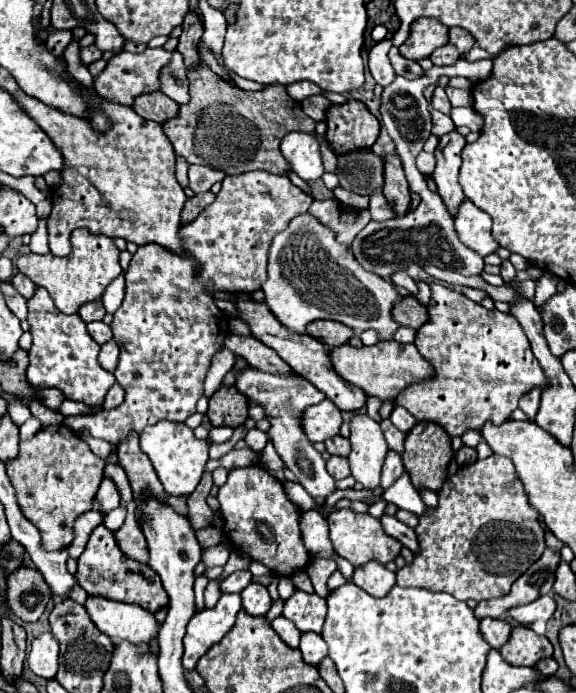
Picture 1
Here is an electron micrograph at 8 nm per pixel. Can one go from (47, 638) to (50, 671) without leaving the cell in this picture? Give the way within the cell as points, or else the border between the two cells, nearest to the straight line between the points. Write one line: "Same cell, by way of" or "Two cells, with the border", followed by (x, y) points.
Same cell, by way of (46, 654)

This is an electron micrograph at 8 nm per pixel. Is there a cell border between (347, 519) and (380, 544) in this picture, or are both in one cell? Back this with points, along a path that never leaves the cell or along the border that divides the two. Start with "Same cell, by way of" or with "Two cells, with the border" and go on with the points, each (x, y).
Same cell, by way of (357, 536)

